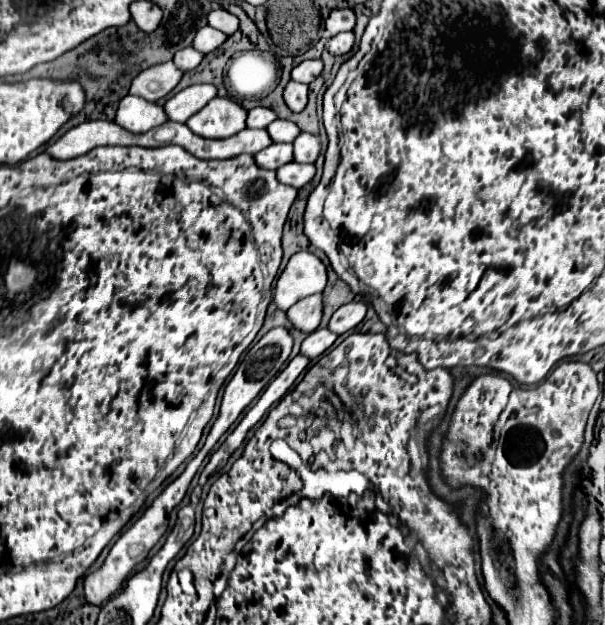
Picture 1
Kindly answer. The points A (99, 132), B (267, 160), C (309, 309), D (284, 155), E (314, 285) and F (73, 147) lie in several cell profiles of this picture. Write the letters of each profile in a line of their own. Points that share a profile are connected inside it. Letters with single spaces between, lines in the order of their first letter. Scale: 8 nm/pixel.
A F
B D
C
E

